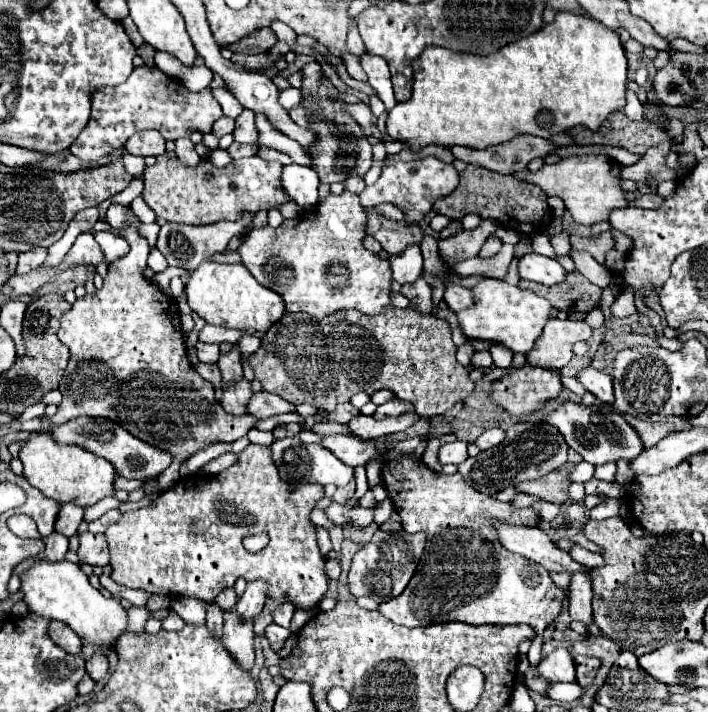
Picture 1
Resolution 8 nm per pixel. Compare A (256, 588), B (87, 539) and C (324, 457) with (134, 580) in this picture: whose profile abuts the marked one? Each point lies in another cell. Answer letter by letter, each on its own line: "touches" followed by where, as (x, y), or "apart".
A: touches (261, 580)
B: touches (108, 547)
C: touches (287, 481)

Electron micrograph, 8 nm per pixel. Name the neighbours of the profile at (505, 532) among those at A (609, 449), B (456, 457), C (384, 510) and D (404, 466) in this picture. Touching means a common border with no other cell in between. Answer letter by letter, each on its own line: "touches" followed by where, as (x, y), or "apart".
A: apart
B: apart
C: apart
D: touches (513, 551)

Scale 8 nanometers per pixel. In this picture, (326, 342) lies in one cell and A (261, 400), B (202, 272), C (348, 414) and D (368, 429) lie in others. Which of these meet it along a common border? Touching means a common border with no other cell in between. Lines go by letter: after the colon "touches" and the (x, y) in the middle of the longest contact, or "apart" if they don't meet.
A: touches (280, 397)
B: touches (274, 322)
C: touches (337, 405)
D: touches (415, 410)

